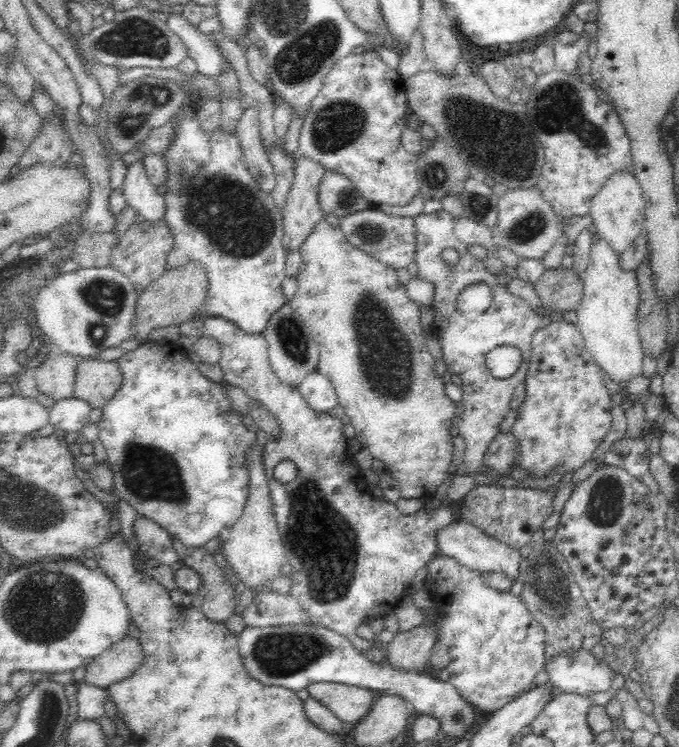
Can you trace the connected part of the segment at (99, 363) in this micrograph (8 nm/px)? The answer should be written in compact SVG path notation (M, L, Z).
M80 359L72 396L88 402L92 408L103 408L120 388L122 380L116 361Z

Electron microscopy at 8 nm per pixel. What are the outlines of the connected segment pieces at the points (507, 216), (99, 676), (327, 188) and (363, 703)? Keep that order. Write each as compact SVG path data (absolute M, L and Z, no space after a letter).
M535 187L509 188L499 197L498 209L498 221L491 231L495 244L498 247L513 250L520 259L544 258L557 238L564 234L563 227L569 222L566 217L560 217L554 213L550 203L542 198L540 191Z
M122 638L85 666L83 682L107 689L110 683L131 675L142 657L142 646L138 639Z
M328 170L320 181L318 198L324 218L333 213L342 220L348 214L369 207L369 201L362 198L348 177Z
M314 682L306 689L311 698L318 700L346 724L357 724L376 702L370 689L337 682Z

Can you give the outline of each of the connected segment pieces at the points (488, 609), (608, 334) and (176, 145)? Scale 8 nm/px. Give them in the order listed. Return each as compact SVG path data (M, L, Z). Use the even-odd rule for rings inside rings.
M440 554L427 568L428 587L430 594L437 600L438 624L441 628L437 640L449 648L448 681L474 710L482 715L491 714L511 702L519 692L526 692L533 687L536 674L545 668L545 631L520 597L510 591L500 593L486 587L481 573L476 570L470 570L451 557Z
M595 237L590 249L588 268L580 275L583 279L583 297L575 308L576 326L583 336L585 345L594 361L617 384L624 386L634 376L642 374L645 357L639 337L640 287L636 270L624 270L618 263L619 254L602 238Z
M196 112L177 115L171 123L175 128L175 138L163 158L168 167L166 176L167 192L164 197L164 218L172 230L174 246L166 256L166 268L181 267L188 261L200 263L208 275L208 292L202 308L206 315L227 318L248 334L262 334L272 314L282 308L287 301L282 293L285 278L286 251L283 245L283 214L276 201L264 192L244 163L244 151L240 149L236 134L228 135L218 128L207 132L200 129Z

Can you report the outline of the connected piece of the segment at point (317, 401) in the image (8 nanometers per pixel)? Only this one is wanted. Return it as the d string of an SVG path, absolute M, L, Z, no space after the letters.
M317 370L311 372L297 387L304 400L316 412L327 411L337 405L338 395L332 383L327 376L320 374Z

